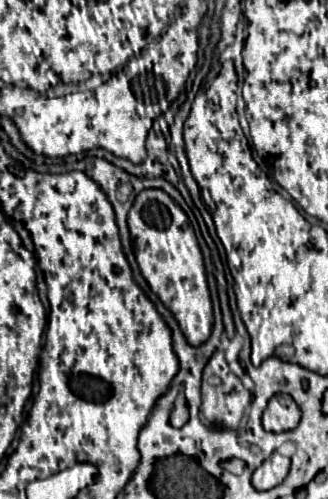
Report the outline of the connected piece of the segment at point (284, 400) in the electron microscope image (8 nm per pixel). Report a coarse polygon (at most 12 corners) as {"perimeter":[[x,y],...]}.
{"perimeter":[[276,395],[262,415],[266,431],[296,429],[300,409],[290,395]]}

